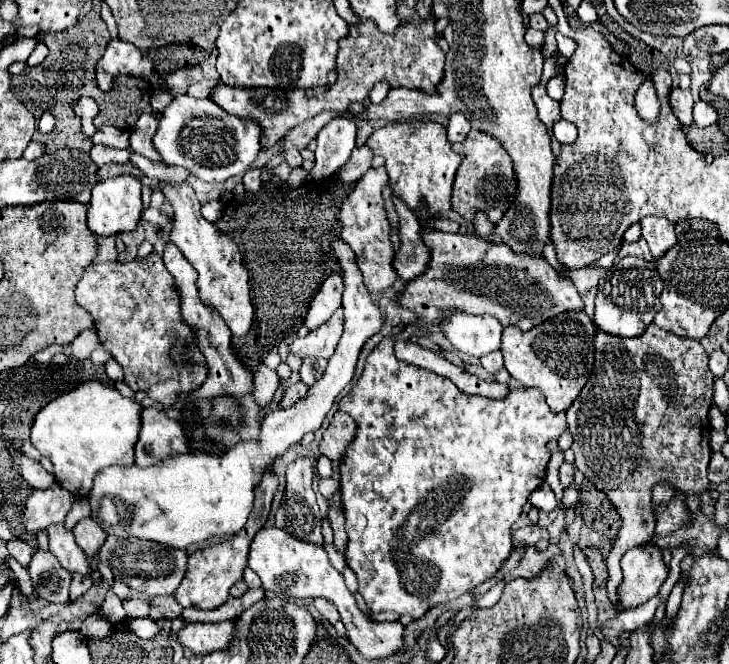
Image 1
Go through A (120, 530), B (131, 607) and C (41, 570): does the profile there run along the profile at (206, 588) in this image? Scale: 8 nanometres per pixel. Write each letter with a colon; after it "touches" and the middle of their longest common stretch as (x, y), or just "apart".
A: touches (252, 504)
B: apart
C: apart

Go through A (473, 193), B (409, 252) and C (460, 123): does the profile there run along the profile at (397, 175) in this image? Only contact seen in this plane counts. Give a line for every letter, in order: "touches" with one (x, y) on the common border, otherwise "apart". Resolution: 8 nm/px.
A: touches (455, 173)
B: touches (404, 202)
C: touches (447, 135)

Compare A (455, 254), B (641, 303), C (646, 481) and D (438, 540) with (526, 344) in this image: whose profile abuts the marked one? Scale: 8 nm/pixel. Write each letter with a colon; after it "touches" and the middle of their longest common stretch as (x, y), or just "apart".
A: touches (542, 321)
B: touches (594, 323)
C: touches (590, 373)
D: touches (544, 398)

